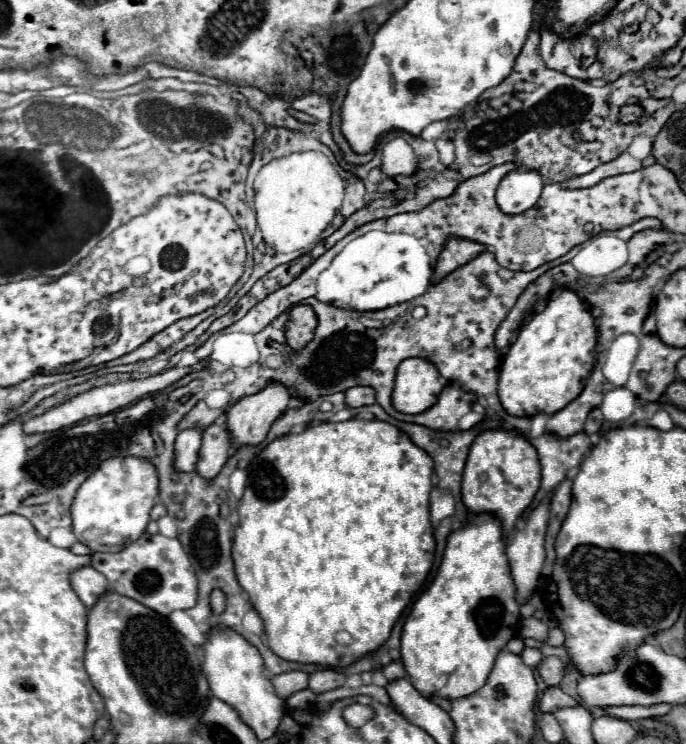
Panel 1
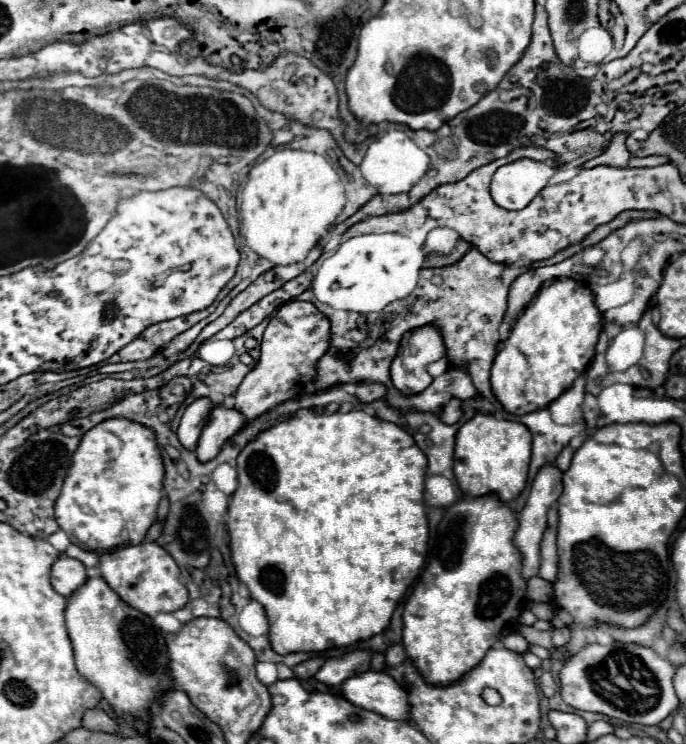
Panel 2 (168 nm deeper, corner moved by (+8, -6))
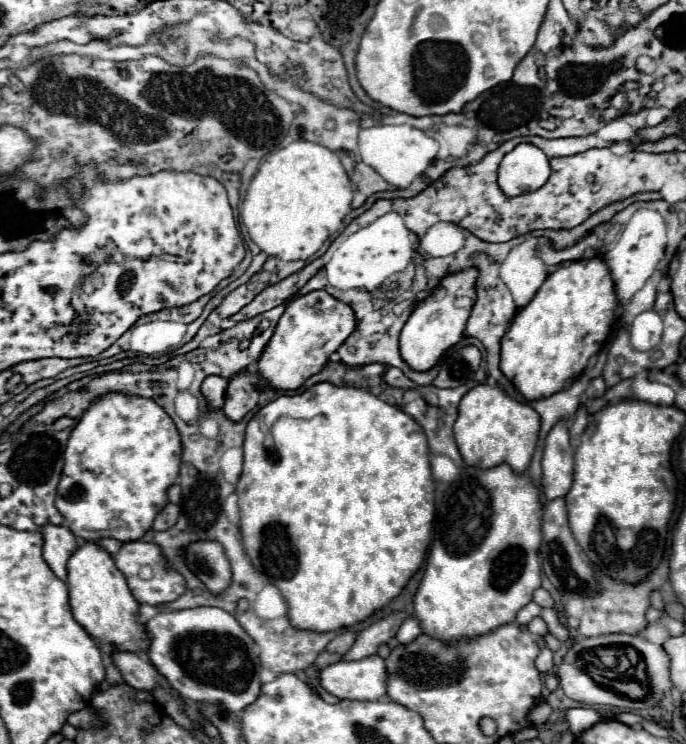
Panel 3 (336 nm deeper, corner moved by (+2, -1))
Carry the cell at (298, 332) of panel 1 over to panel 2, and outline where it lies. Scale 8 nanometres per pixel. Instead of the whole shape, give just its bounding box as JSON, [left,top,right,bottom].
[236,301,330,419]

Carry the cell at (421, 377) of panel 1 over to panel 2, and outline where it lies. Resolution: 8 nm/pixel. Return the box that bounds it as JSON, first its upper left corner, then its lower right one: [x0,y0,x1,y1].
[392,325,446,393]

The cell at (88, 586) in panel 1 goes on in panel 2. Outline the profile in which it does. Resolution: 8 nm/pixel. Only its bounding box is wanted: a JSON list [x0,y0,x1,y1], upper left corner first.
[52,553,86,597]

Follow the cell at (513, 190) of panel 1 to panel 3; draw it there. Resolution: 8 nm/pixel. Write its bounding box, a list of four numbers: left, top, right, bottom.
[498,144,550,196]

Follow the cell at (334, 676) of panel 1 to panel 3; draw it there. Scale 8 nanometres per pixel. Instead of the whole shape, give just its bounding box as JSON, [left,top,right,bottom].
[344,614,406,660]

